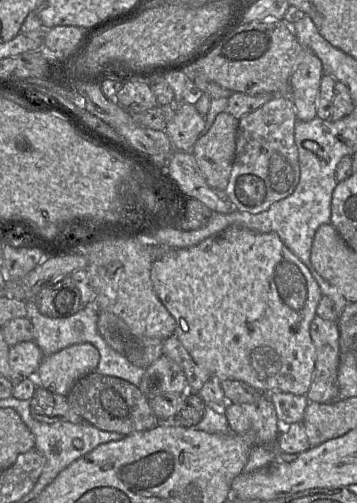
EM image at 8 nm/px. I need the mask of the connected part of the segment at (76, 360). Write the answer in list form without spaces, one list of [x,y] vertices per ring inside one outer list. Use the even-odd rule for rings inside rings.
[[[75,344],[43,357],[35,379],[46,390],[66,396],[80,377],[95,372],[99,359],[99,352],[93,345]]]

